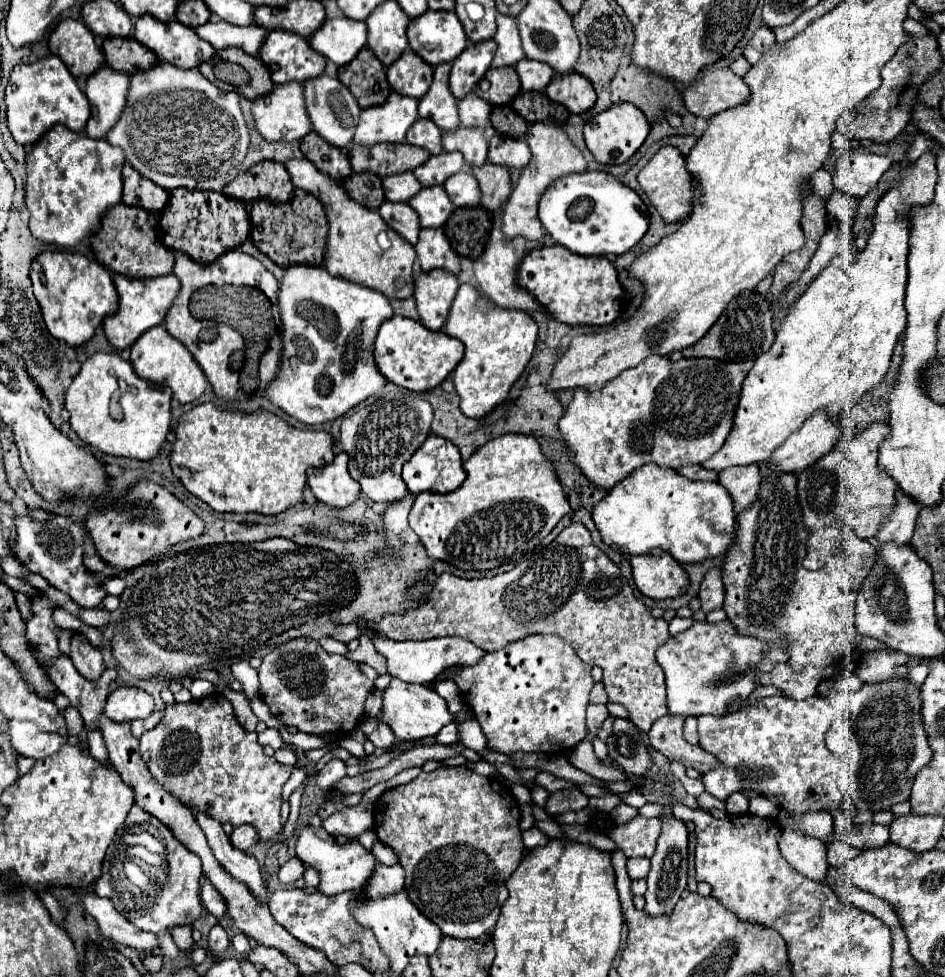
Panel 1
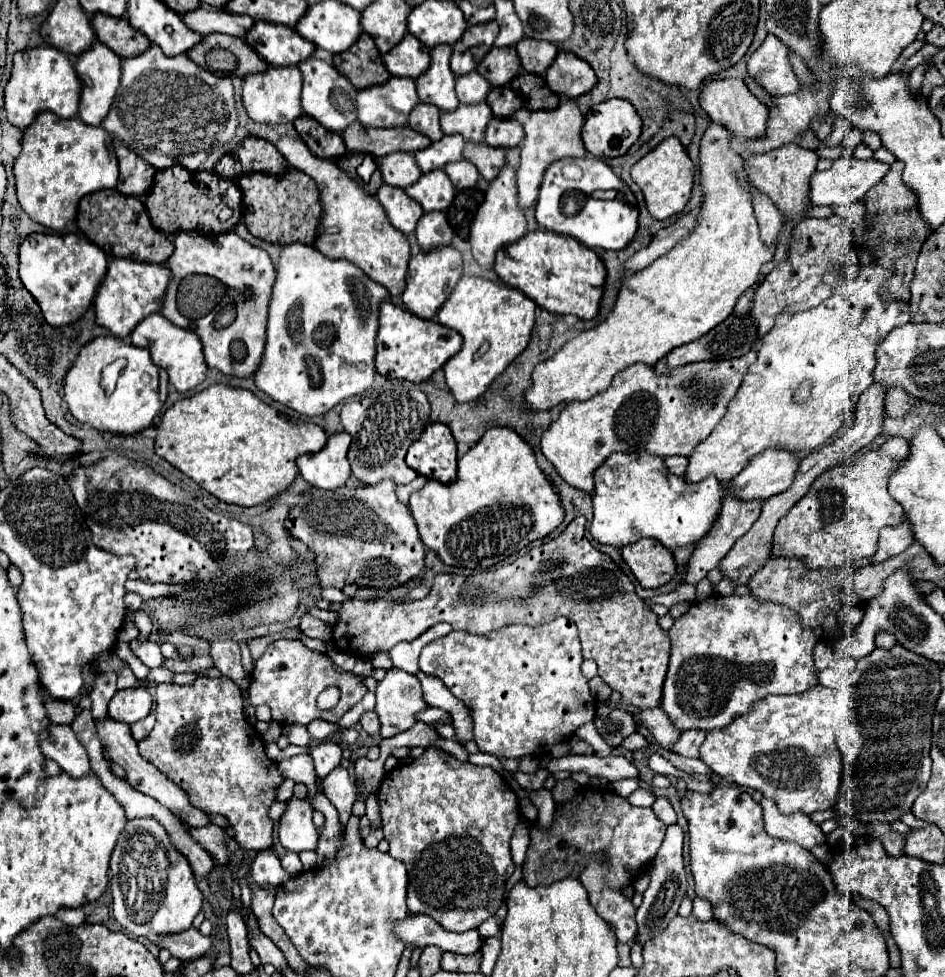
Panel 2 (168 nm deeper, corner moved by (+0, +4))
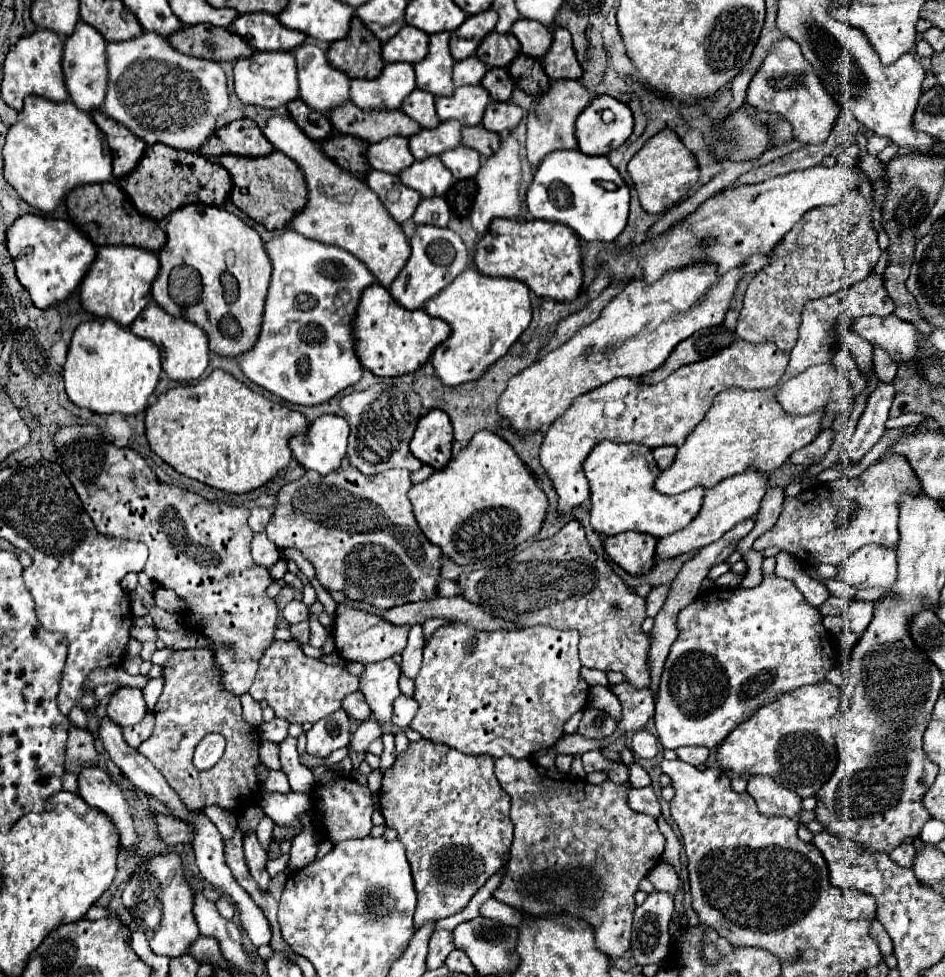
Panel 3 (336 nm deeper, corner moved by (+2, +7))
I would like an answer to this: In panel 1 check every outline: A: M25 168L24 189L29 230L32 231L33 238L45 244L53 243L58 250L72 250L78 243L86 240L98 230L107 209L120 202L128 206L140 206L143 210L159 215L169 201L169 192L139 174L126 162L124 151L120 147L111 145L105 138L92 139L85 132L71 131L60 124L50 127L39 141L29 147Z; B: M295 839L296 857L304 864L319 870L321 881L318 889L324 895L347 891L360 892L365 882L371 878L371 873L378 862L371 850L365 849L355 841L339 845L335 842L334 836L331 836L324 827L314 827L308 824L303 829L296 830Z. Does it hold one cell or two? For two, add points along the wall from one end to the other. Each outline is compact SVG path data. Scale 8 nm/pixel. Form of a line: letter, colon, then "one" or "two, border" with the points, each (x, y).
A: two, border (125, 161), (122, 164), (121, 170), (122, 201)
B: one

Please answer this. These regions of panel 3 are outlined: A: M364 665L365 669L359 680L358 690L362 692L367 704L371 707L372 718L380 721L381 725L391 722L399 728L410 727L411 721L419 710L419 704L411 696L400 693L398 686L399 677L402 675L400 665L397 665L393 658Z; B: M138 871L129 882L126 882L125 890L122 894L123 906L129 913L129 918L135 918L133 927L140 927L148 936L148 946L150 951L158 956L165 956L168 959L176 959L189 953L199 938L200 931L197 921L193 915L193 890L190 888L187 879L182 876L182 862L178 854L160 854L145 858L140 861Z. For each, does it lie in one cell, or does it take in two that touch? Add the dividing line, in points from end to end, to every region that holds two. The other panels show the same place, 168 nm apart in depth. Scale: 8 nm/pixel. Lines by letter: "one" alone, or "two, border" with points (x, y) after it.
A: two, border (399, 692), (392, 702), (390, 721)
B: one

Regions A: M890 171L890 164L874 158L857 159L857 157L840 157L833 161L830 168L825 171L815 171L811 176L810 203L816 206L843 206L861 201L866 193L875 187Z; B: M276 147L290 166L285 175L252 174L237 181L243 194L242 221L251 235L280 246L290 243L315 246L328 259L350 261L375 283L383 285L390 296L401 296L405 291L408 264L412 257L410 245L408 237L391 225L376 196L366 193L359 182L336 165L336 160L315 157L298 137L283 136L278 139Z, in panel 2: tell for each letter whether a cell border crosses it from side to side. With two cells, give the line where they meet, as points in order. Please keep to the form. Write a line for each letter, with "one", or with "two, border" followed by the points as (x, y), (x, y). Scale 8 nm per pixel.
A: one
B: two, border (290, 168), (301, 170), (317, 186), (322, 216), (316, 230), (314, 245)

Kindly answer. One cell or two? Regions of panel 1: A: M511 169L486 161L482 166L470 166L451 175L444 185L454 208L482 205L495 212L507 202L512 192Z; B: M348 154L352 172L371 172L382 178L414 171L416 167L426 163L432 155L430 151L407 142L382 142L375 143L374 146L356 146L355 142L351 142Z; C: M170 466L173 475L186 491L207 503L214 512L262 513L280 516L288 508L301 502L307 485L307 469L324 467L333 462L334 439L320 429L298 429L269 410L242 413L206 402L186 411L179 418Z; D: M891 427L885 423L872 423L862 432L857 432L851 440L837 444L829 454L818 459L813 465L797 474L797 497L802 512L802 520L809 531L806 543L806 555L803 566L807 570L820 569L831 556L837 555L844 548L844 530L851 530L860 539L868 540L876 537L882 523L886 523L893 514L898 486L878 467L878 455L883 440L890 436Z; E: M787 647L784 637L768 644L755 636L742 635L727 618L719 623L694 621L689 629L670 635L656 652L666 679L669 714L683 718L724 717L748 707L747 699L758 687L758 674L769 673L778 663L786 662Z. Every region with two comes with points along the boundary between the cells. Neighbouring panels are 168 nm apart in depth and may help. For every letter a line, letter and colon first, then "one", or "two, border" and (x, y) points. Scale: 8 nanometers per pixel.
A: two, border (468, 167), (478, 184), (481, 193), (480, 203)
B: one
C: one
D: one
E: one

